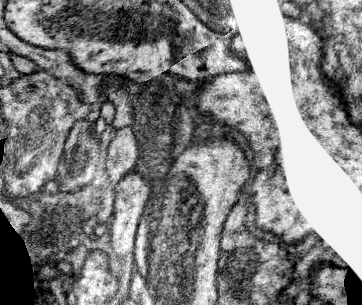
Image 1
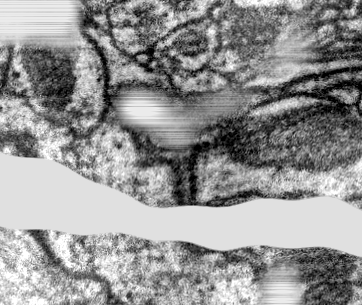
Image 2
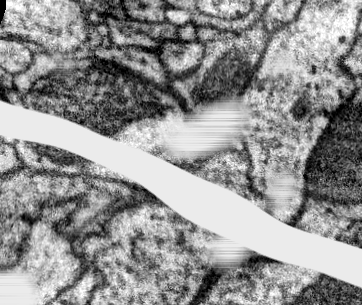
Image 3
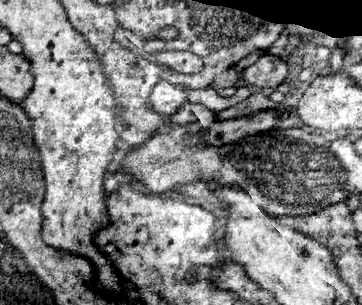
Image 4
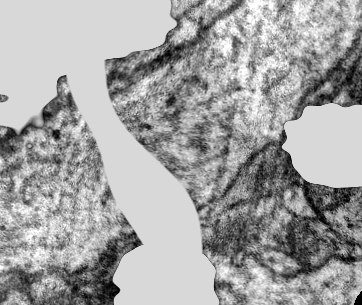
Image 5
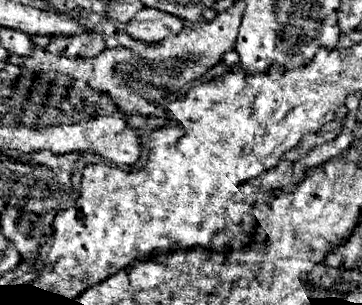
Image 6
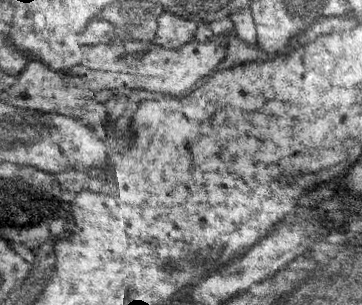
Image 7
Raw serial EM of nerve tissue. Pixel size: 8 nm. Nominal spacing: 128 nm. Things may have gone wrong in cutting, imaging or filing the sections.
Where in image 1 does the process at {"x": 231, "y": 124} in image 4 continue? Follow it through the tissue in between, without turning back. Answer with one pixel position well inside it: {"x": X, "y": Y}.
{"x": 133, "y": 195}

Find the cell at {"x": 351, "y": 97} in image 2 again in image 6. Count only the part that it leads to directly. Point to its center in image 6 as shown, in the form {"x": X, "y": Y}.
{"x": 18, "y": 44}

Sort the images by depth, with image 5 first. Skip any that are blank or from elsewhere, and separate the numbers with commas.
5, 7, 6, 2, 1, 3, 4

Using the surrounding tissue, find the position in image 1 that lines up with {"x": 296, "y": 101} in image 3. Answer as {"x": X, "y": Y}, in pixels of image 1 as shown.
{"x": 159, "y": 34}

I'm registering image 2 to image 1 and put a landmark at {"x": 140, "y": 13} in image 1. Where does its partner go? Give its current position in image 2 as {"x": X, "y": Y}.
{"x": 42, "y": 99}

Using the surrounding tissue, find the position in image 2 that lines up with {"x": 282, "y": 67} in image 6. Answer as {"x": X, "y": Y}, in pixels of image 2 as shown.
{"x": 57, "y": 98}

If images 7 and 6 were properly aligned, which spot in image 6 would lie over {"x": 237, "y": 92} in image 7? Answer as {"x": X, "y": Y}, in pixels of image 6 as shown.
{"x": 227, "y": 85}

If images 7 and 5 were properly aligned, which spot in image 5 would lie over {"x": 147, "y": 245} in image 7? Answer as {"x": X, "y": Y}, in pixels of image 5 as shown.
{"x": 38, "y": 180}

